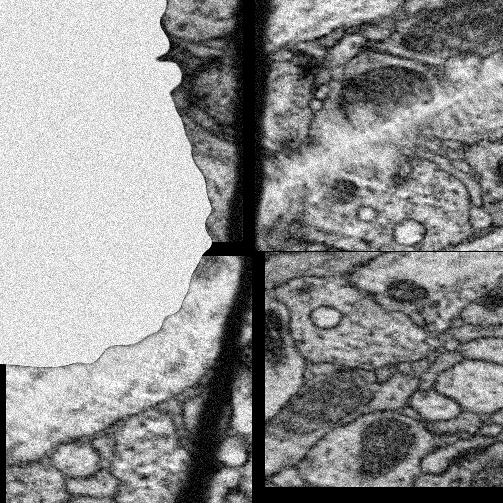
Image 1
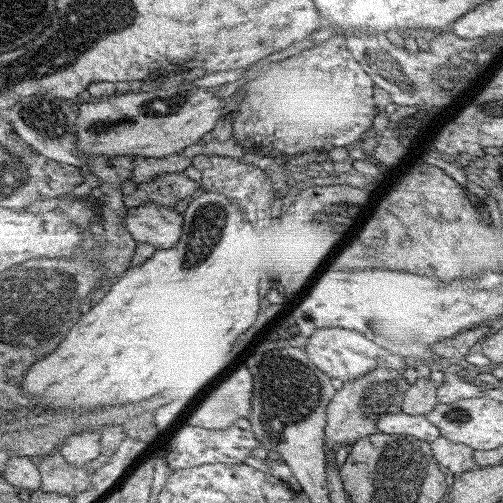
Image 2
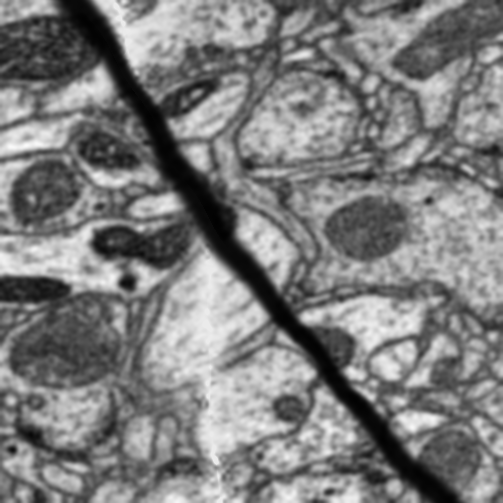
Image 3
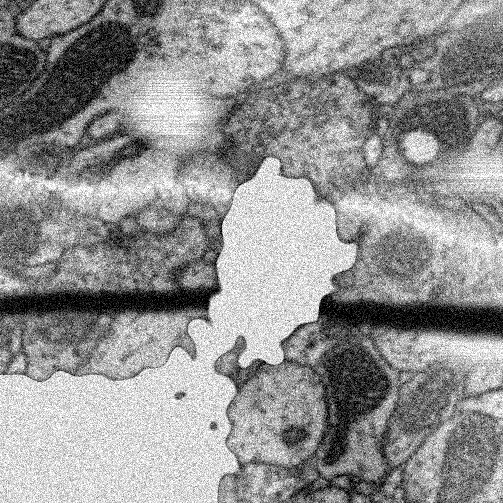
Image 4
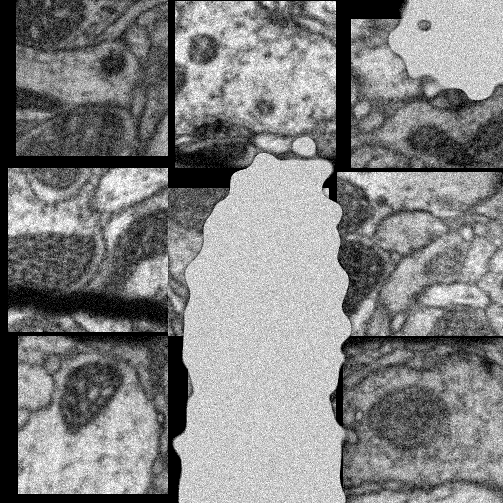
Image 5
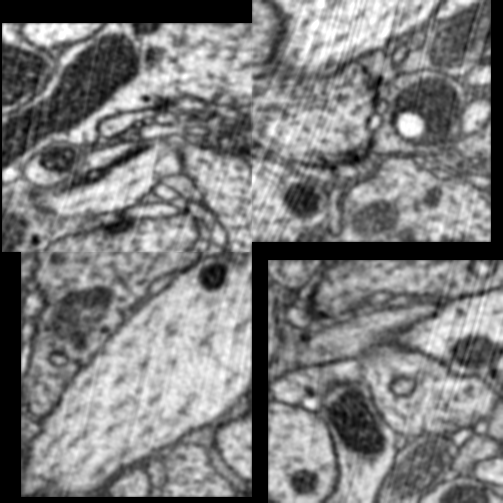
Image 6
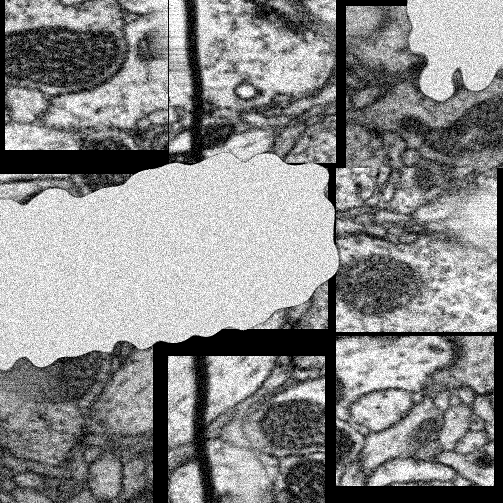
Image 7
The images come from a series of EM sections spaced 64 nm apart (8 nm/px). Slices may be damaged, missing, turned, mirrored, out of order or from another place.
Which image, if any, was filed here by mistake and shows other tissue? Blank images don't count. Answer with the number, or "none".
none

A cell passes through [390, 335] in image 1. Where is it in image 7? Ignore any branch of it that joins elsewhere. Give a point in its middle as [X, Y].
[380, 410]

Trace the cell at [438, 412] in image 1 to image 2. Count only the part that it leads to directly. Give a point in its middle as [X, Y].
[419, 426]

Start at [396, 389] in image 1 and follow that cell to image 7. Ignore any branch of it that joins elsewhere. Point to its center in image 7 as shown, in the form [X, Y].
[457, 418]

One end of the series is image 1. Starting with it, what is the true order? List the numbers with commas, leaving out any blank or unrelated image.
1, 6, 4, 2, 5, 7, 3

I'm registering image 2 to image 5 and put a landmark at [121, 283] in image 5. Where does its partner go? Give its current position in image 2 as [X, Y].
[76, 45]

